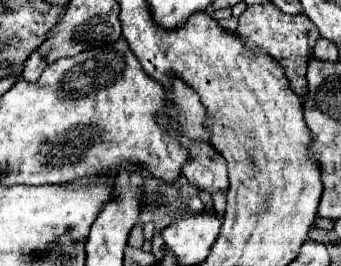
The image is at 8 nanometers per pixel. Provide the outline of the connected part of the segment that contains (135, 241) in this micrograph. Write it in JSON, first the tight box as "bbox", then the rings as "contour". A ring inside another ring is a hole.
{"bbox":[127,221,145,249],"contour":[[[137,221],[137,223],[133,225],[133,229],[131,229],[131,233],[129,233],[129,241],[127,241],[127,245],[139,249],[139,247],[143,245],[143,241],[145,241],[145,239],[143,239],[143,223]]]}

